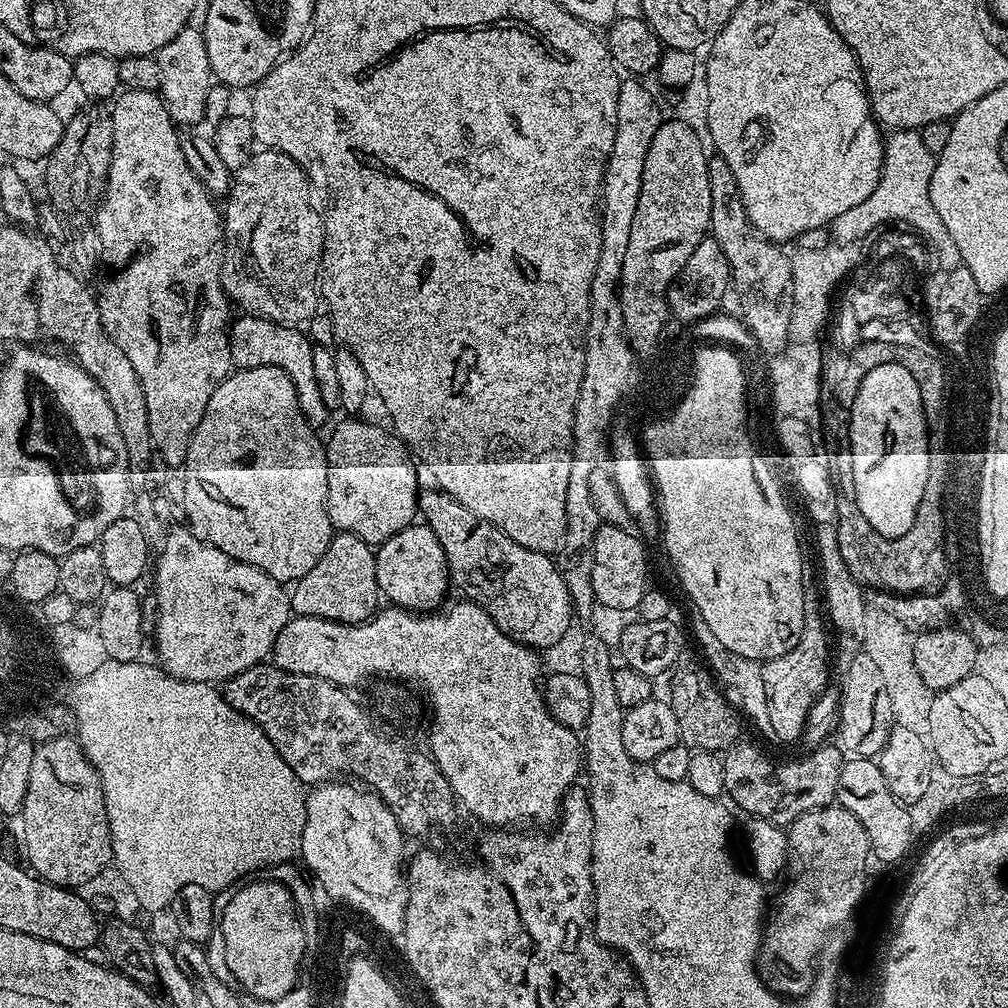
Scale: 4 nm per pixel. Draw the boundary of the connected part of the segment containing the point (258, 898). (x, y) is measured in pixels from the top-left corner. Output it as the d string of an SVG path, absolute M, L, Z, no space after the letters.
M257 880L248 883L240 886L242 888L225 908L223 905L218 920L218 934L233 981L242 990L244 988L247 995L260 1001L277 1001L295 986L292 978L302 950L302 930L298 920L294 920L294 902L280 886L260 884Z

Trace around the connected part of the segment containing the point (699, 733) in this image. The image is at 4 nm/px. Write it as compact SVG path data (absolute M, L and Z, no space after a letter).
M707 671L684 672L676 677L672 682L670 703L674 710L674 718L678 718L679 743L687 748L697 752L723 754L741 739L741 717Z

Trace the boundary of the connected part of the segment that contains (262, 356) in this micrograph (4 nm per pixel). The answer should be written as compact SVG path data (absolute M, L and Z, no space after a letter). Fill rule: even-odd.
M241 315L241 320L233 319L228 334L228 345L232 355L232 363L237 369L257 368L258 366L274 366L294 382L294 390L298 394L298 402L306 422L317 430L330 416L326 402L322 402L322 393L318 390L318 378L314 378L313 341L310 342L300 333L301 329L287 324L275 324L273 320L264 320L261 316Z

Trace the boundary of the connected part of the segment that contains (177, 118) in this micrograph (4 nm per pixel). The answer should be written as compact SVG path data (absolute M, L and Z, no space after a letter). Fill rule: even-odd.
M195 26L182 29L178 35L170 38L170 42L166 42L166 46L162 46L160 51L155 53L155 58L158 62L158 70L162 74L158 95L163 100L170 118L178 126L203 125L205 123L206 94L210 94L214 83L210 54L206 54L203 31Z

